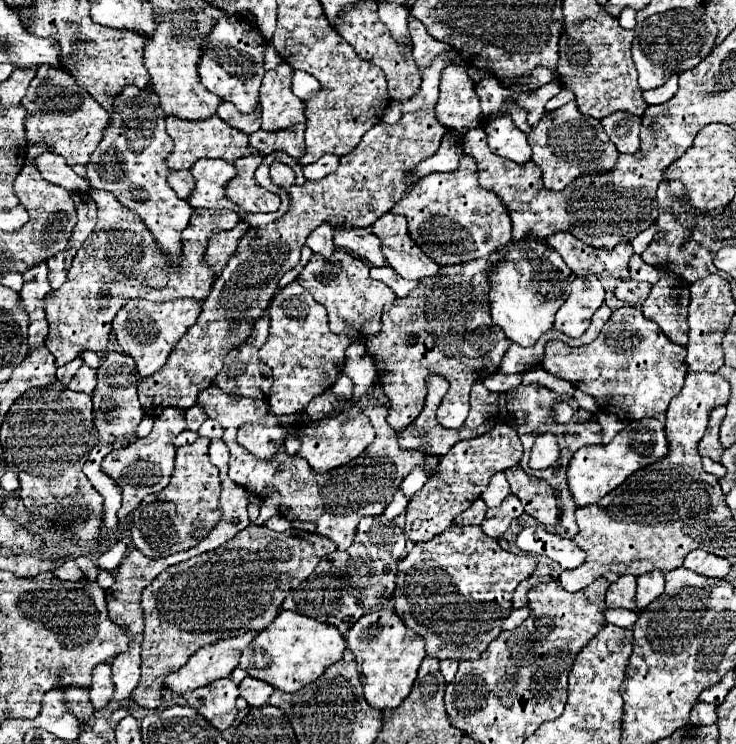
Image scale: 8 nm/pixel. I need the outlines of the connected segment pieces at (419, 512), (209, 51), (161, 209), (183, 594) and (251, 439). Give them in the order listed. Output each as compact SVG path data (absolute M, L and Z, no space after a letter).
M498 423L490 433L482 437L474 437L470 441L458 441L458 445L454 445L454 449L450 449L450 453L446 453L440 459L434 477L430 477L426 485L410 499L406 509L404 533L414 543L430 541L434 535L442 533L446 527L452 525L454 517L466 511L486 491L490 477L498 471L516 467L522 459L522 453L524 451L518 433L506 423Z
M222 13L222 17L214 25L214 31L210 33L210 37L206 37L206 43L202 45L202 57L198 61L198 79L208 91L216 93L222 101L230 101L242 113L250 113L258 103L258 89L266 73L262 67L264 51L266 41L258 33L258 27L254 23L242 19L242 15Z
M126 87L114 99L112 121L114 123L106 127L96 153L90 157L88 181L94 189L110 191L124 207L138 213L160 249L166 253L164 257L178 263L182 249L180 235L194 209L186 201L180 201L168 185L170 169L166 165L166 157L170 157L174 145L164 127L164 113L158 103L158 95L150 87Z
M250 523L244 531L240 531L232 541L220 545L214 551L206 551L198 557L192 557L180 565L168 567L160 577L156 577L142 591L142 609L144 609L144 641L142 641L142 675L140 685L132 693L132 701L142 709L158 709L162 707L162 689L166 673L178 671L200 647L210 645L214 641L242 635L246 631L262 631L266 629L274 617L282 609L282 601L294 591L302 581L306 581L318 561L328 553L336 551L336 545L318 535L298 529L288 529L284 533L270 531L268 527L258 527Z
M272 411L264 419L264 423L242 425L238 429L238 443L258 459L272 459L280 445L284 445L288 429L278 423Z

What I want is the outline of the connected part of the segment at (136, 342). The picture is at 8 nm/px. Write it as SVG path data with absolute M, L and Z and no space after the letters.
M130 299L126 307L122 307L118 315L114 317L112 331L122 351L134 357L138 365L138 375L150 377L166 363L174 345L196 323L200 309L202 305L192 299L176 299L176 301L164 301L164 303L154 303L146 299Z

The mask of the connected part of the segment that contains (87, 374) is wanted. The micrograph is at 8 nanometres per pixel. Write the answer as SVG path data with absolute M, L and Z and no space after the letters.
M82 365L76 375L72 377L72 381L68 383L68 389L72 391L84 391L84 393L92 393L96 387L96 369Z

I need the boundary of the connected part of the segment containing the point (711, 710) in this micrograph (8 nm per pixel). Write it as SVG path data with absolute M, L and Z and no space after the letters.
M696 703L692 713L690 713L690 723L692 725L712 725L716 723L716 705L708 705L708 703Z

